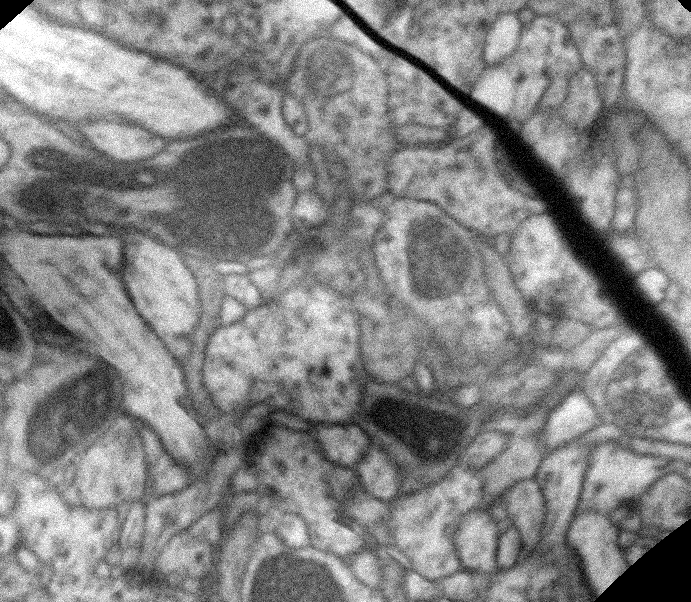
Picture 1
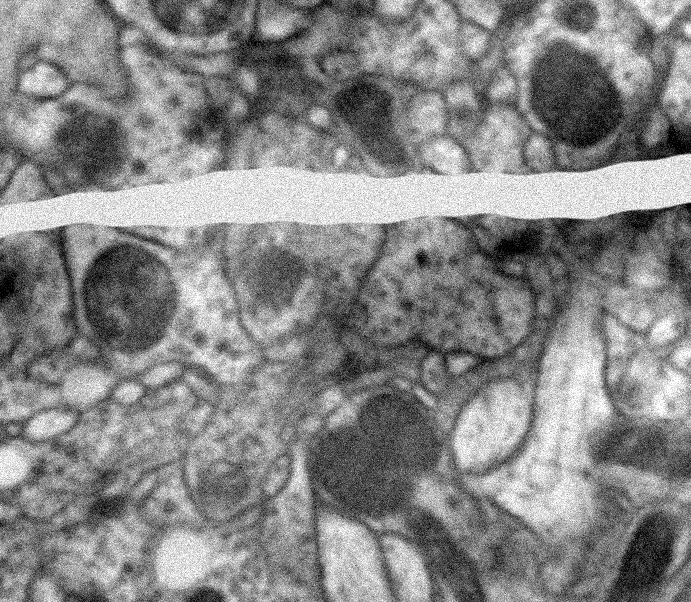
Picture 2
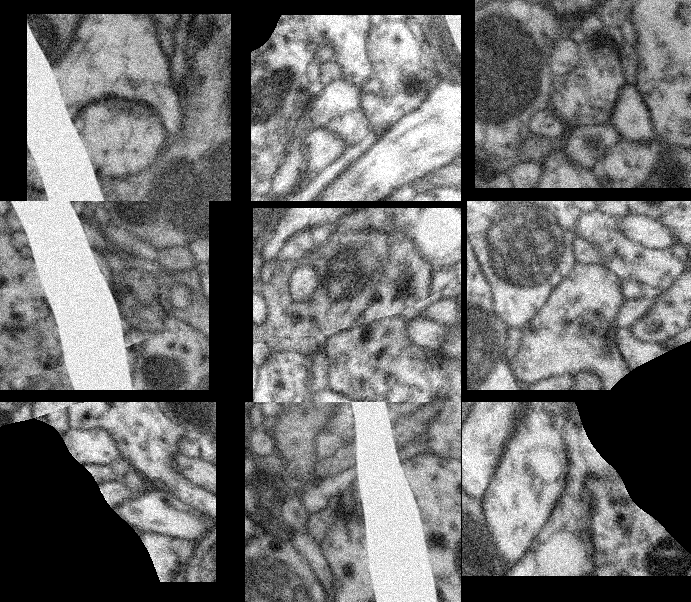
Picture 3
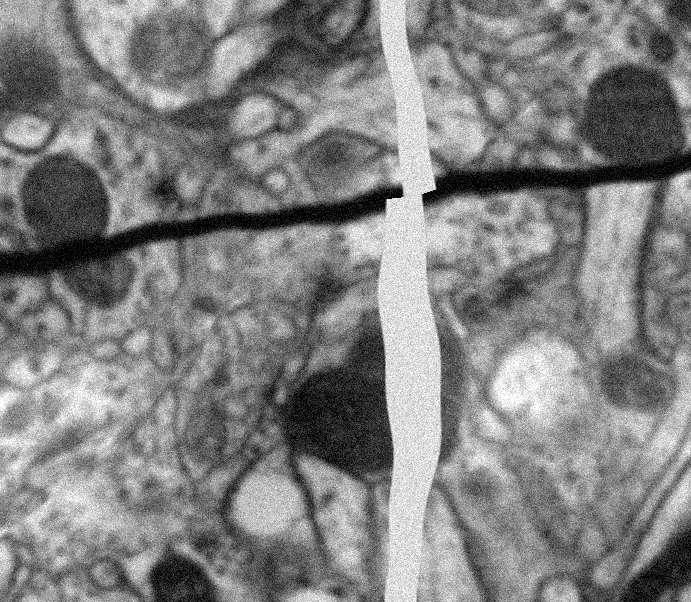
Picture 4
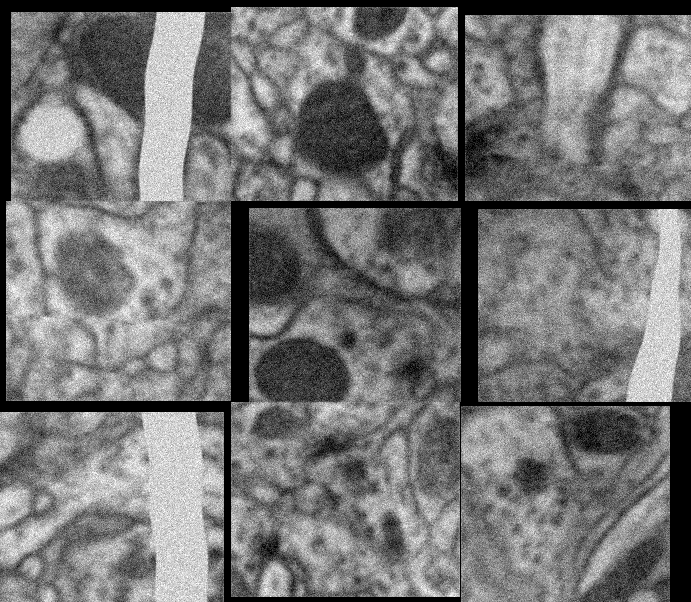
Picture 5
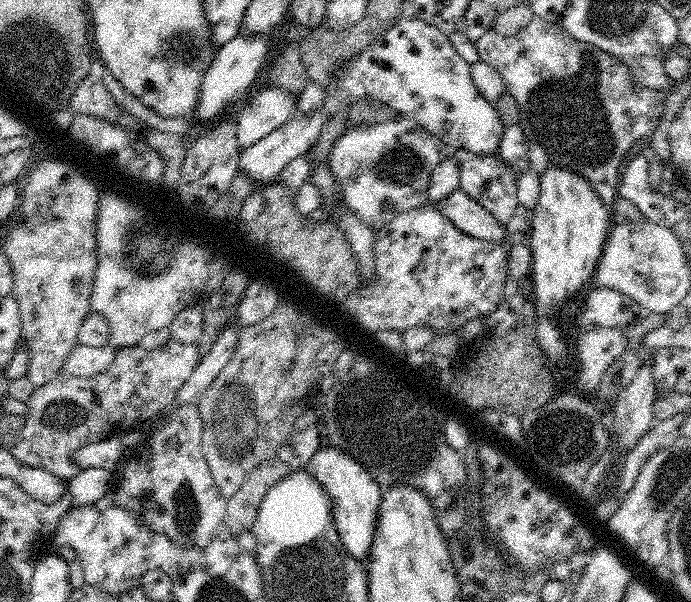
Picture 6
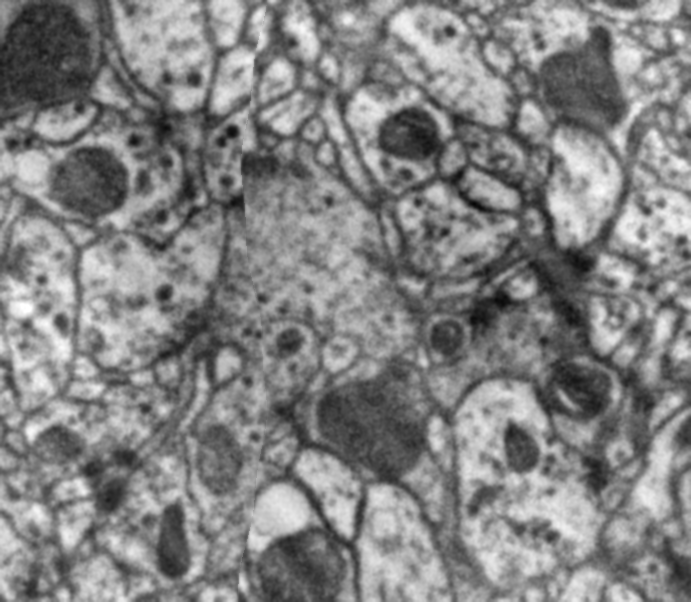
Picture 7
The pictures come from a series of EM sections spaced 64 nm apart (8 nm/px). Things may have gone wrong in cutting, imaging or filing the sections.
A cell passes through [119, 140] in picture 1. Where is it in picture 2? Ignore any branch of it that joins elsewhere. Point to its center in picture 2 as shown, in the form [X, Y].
[413, 584]

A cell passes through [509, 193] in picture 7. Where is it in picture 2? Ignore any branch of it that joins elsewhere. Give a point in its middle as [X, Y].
[445, 156]

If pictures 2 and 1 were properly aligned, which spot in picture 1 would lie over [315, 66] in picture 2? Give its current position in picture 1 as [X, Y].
[504, 427]

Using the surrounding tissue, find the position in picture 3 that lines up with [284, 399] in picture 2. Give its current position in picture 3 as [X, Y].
[202, 289]

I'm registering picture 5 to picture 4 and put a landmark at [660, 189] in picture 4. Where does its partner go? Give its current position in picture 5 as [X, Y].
[620, 51]

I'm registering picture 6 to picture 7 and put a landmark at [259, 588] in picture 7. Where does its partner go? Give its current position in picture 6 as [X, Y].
[267, 594]

